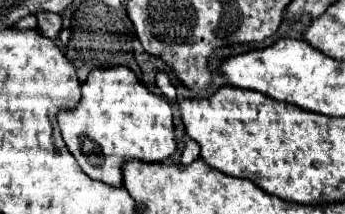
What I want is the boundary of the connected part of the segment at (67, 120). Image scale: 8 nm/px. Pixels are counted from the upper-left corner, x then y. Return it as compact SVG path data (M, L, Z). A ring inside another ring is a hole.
M127 67L95 69L83 83L83 97L77 109L59 113L59 127L79 167L91 179L111 187L123 187L121 167L125 161L161 163L177 151L169 103L151 93Z

